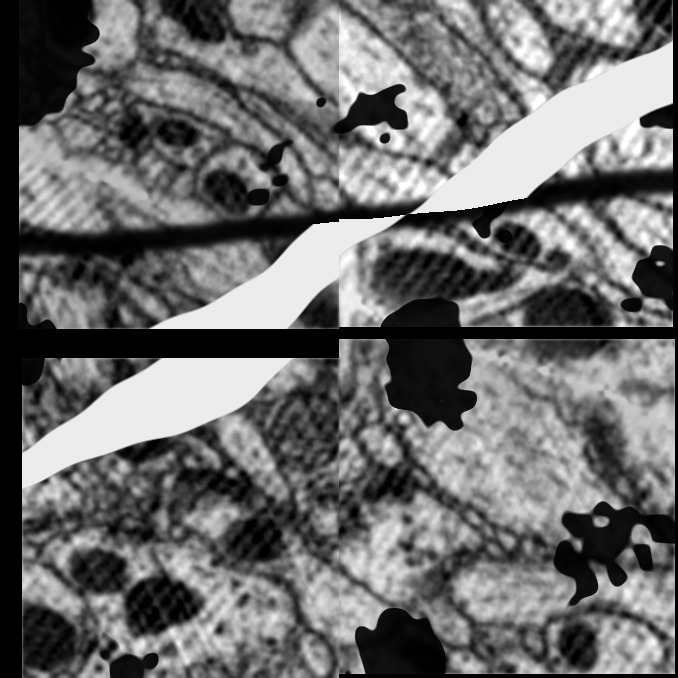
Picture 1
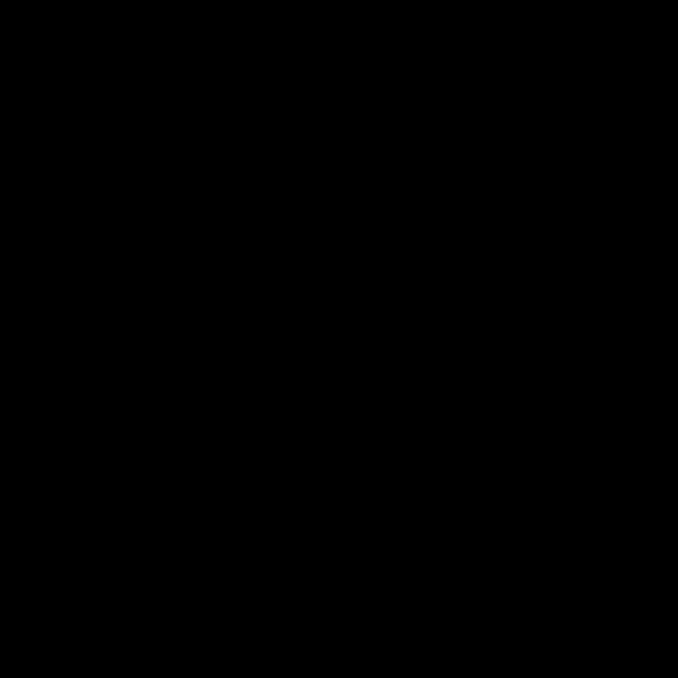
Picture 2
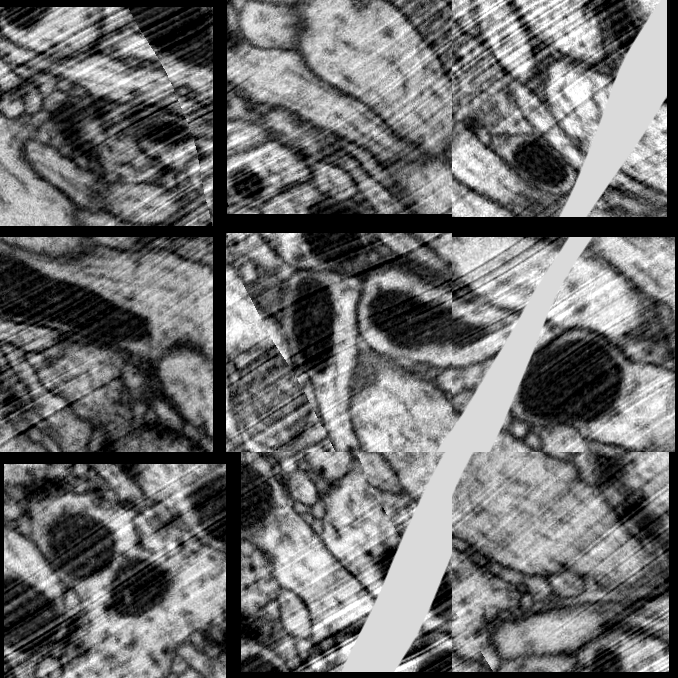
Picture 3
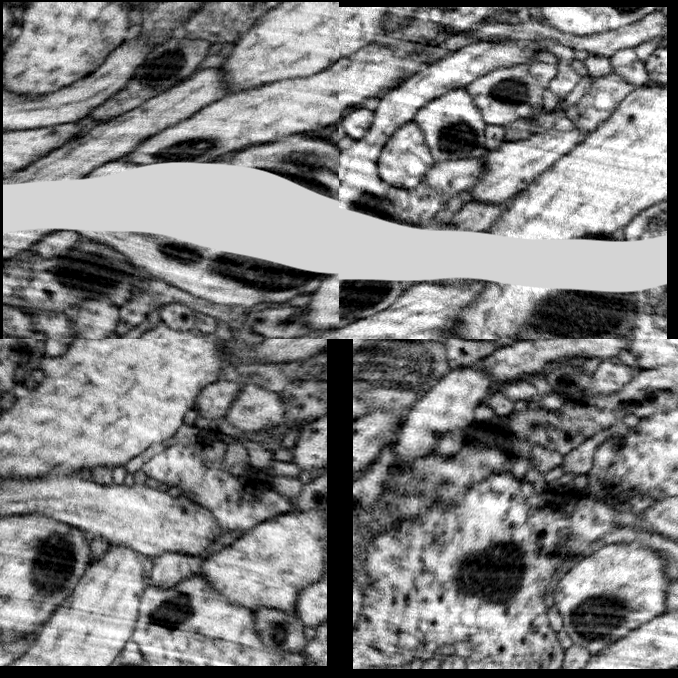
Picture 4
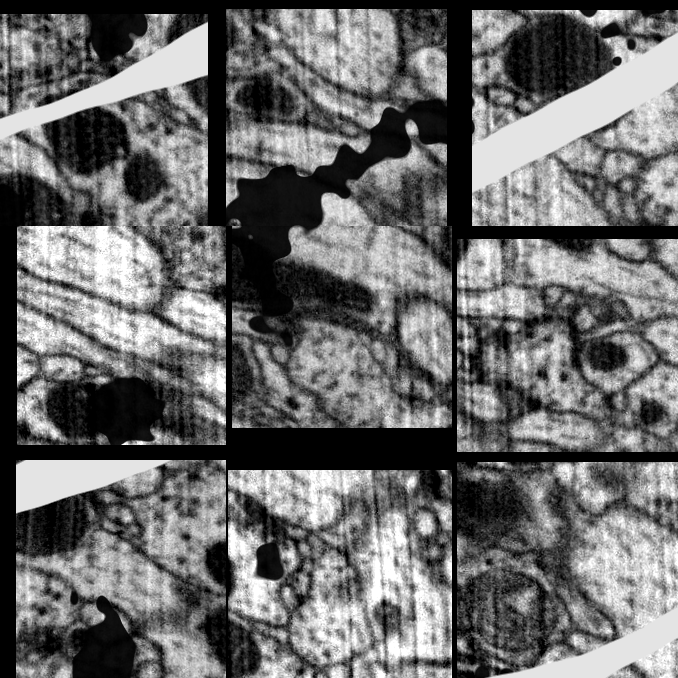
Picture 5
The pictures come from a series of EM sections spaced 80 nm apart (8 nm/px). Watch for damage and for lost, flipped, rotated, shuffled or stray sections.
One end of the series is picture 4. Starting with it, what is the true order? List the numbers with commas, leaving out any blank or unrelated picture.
4, 1, 3, 5

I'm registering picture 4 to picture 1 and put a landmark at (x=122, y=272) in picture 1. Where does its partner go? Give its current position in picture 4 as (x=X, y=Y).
(x=542, y=339)

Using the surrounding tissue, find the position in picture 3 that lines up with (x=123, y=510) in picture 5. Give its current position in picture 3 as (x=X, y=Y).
(x=308, y=490)

